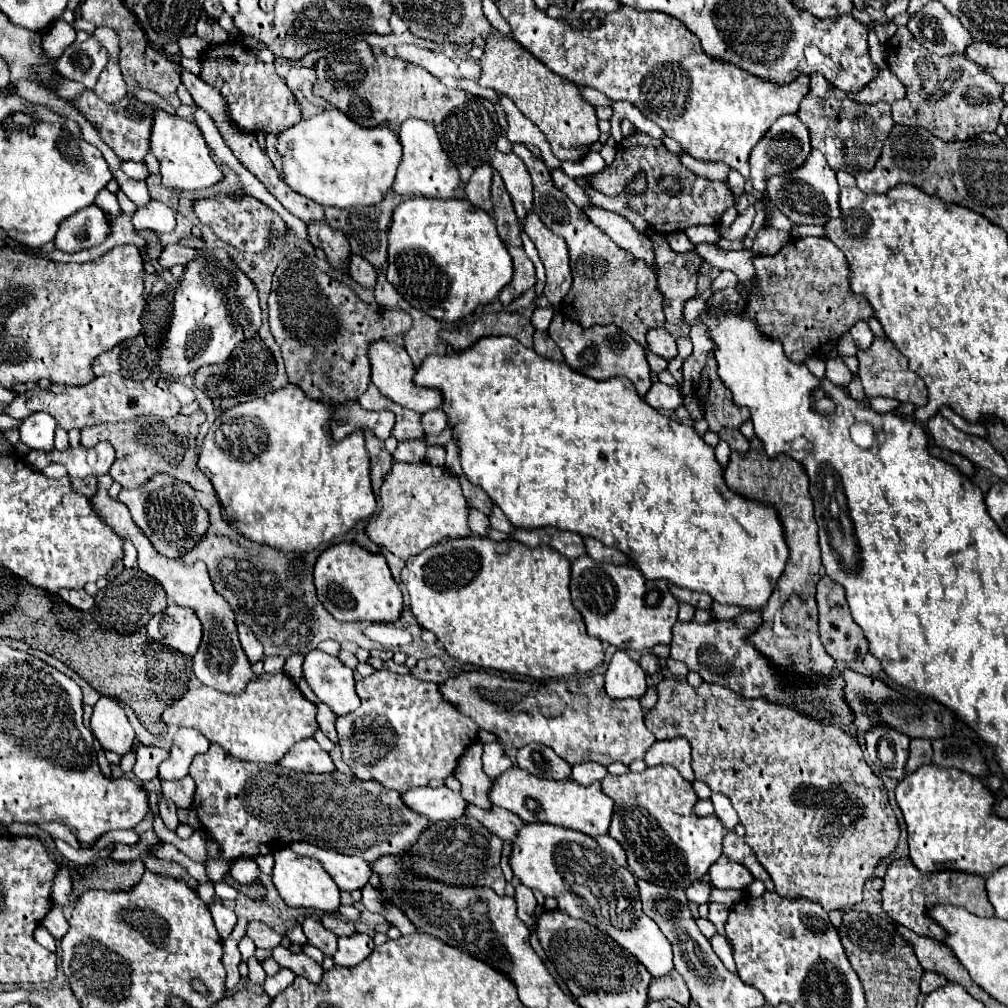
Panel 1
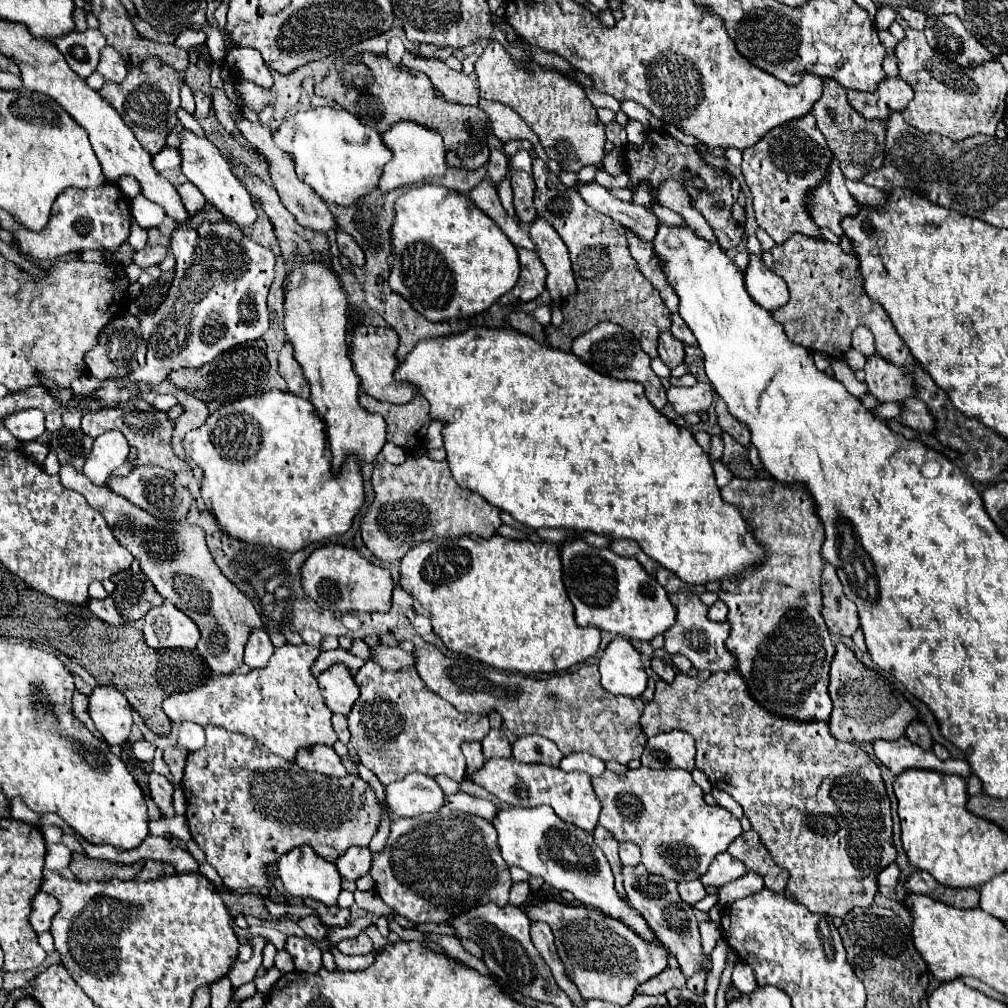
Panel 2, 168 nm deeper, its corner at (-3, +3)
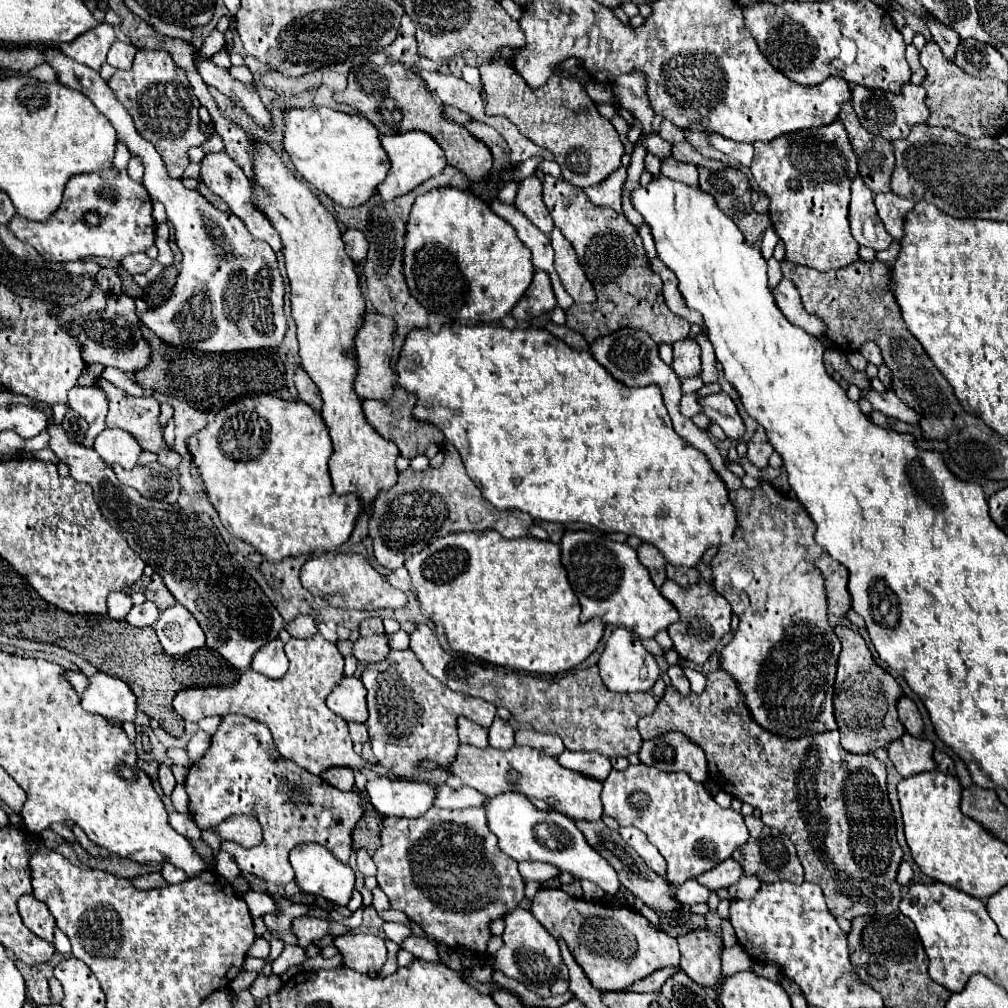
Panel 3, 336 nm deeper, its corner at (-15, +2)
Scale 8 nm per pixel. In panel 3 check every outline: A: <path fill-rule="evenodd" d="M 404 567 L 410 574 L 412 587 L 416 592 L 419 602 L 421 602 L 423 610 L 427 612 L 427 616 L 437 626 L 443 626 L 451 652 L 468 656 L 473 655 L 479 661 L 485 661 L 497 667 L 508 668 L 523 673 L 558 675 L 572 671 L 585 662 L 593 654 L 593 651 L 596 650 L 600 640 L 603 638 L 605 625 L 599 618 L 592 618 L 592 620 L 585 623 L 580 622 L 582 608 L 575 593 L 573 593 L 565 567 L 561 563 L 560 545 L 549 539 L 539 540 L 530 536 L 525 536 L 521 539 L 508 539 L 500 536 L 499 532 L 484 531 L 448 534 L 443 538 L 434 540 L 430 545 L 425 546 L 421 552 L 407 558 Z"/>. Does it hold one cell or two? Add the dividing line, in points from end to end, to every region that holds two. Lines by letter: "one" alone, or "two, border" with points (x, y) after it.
A: one

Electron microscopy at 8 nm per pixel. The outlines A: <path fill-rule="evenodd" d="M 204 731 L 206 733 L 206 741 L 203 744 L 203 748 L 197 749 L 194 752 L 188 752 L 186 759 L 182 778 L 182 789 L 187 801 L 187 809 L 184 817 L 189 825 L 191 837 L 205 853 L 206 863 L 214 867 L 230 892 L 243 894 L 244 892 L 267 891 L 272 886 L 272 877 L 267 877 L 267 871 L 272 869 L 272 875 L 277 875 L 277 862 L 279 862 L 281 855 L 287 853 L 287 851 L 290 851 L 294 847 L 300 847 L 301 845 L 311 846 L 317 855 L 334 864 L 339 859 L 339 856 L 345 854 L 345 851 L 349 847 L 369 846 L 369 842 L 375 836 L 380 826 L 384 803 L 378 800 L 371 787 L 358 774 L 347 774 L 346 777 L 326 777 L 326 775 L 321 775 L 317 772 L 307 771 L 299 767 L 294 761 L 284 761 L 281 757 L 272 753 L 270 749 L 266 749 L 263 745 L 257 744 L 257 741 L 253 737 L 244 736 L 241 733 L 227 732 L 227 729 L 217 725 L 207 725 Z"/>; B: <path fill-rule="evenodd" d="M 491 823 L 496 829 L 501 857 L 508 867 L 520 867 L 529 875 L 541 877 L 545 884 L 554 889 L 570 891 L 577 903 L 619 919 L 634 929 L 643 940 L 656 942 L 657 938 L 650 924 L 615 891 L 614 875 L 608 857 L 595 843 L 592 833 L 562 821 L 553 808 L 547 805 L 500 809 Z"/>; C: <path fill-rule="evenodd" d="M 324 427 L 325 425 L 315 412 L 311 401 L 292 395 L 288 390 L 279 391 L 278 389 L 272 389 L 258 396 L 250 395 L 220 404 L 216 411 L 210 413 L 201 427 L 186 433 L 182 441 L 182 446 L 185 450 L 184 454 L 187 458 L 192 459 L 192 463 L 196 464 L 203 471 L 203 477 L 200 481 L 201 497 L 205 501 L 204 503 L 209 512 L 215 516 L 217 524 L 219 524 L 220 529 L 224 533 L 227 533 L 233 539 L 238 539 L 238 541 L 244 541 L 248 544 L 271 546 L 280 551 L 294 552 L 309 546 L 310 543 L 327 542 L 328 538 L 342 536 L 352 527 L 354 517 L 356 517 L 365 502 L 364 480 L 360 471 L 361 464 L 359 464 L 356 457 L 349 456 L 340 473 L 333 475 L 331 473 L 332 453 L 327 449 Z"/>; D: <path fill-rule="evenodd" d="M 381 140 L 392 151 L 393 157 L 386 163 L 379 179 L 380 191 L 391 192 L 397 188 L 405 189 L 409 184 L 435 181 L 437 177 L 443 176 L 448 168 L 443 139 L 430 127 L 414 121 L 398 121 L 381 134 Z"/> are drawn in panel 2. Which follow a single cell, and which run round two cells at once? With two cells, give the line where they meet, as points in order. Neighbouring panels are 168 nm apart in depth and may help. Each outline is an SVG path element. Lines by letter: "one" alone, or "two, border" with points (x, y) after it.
A: one
B: one
C: one
D: one

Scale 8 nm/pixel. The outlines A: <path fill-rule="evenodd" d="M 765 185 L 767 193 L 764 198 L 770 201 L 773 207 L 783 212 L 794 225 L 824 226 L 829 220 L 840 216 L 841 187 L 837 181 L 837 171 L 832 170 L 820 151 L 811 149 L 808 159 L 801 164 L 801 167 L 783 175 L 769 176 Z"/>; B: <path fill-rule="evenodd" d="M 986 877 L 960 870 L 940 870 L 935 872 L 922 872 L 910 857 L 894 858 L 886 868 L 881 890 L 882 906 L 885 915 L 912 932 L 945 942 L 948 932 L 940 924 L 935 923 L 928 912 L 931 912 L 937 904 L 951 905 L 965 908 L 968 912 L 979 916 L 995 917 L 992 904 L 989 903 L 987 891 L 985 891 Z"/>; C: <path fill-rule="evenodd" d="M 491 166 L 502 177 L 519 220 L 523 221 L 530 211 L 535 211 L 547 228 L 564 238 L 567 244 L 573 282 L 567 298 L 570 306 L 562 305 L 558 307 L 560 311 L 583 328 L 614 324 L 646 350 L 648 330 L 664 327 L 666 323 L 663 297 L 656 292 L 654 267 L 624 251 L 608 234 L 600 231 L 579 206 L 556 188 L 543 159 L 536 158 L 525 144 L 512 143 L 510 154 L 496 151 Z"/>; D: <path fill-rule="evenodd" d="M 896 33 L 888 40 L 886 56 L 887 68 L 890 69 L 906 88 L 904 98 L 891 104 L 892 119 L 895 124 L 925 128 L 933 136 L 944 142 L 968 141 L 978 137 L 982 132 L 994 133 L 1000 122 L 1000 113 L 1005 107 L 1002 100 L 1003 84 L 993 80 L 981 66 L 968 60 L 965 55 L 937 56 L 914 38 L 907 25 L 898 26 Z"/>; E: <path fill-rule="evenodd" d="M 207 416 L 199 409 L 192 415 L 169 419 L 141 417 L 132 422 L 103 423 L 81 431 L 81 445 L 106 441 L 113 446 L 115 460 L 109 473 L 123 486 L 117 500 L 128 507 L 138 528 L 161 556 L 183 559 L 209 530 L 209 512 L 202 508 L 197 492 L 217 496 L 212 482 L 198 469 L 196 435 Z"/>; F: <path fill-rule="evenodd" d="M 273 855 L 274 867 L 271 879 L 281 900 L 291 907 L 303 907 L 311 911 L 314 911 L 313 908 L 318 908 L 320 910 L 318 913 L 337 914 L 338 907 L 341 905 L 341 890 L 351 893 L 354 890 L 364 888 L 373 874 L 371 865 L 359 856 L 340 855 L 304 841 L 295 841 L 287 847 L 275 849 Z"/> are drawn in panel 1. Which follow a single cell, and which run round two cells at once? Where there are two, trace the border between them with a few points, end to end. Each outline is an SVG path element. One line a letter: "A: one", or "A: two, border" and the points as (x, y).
A: one
B: one
C: two, border (511, 152), (524, 164), (531, 179), (533, 210)
D: one
E: two, border (123, 489), (141, 486), (158, 473), (168, 473), (177, 479), (185, 481), (196, 490)
F: two, border (287, 847), (296, 854), (313, 857), (340, 890)

